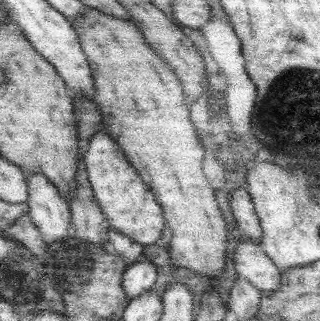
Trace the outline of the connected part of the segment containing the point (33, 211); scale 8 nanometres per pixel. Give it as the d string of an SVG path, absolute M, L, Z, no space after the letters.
M41 173L29 175L27 187L27 215L37 227L41 241L49 245L71 239L71 209L61 191L57 191L57 187L53 187Z

